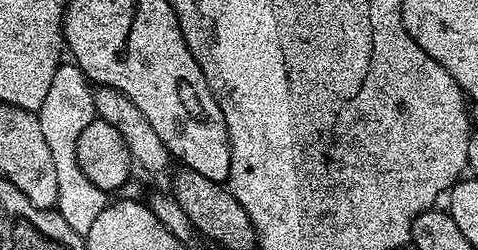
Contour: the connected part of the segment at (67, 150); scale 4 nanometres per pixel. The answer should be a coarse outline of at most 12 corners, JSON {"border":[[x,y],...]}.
{"border":[[61,63],[37,110],[57,167],[55,209],[87,234],[109,204],[77,163],[95,96]]}

